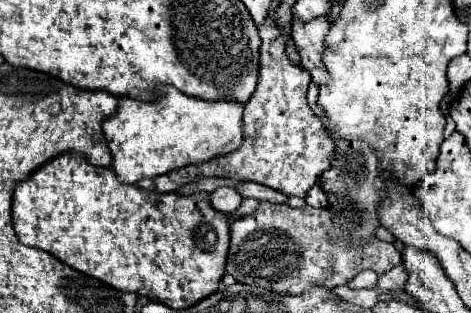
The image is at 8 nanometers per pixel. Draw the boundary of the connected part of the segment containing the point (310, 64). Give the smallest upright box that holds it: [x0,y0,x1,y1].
[292,17,330,85]

